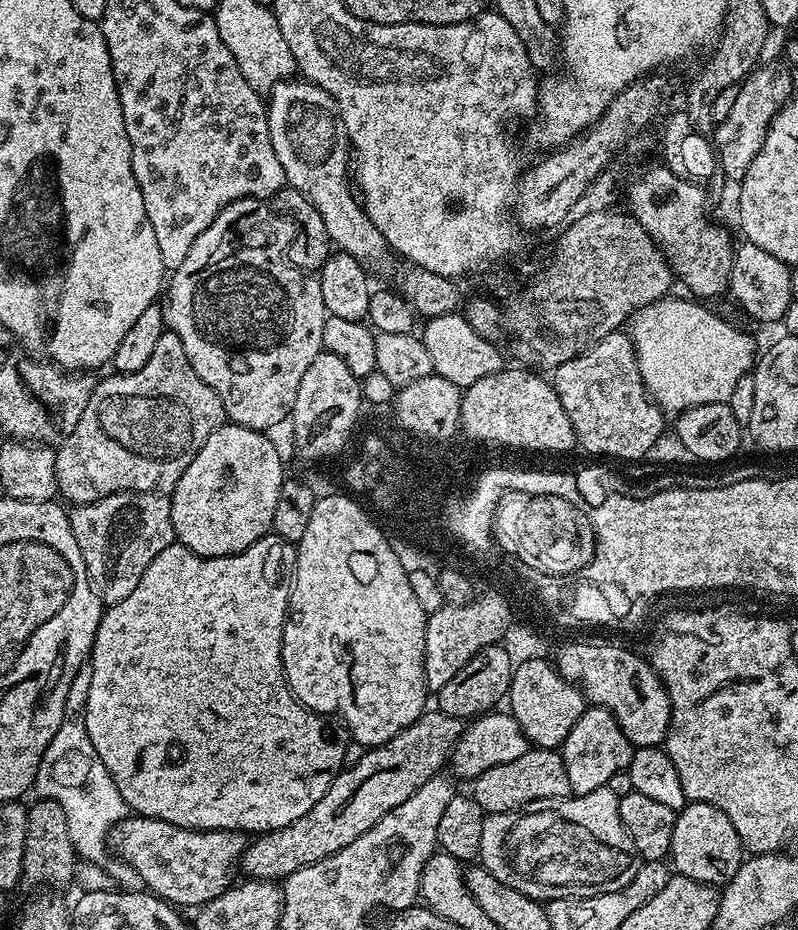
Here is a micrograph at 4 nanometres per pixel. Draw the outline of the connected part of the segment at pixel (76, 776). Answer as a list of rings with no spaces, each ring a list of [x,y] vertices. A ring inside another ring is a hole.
[[[84,666],[70,682],[70,690],[66,698],[65,717],[62,726],[58,726],[58,734],[54,734],[44,751],[42,762],[36,771],[34,792],[41,800],[53,800],[62,806],[66,814],[66,826],[70,829],[70,842],[74,846],[77,857],[96,868],[101,868],[117,889],[125,892],[145,891],[142,874],[130,866],[130,862],[121,860],[113,854],[108,846],[108,831],[129,815],[128,803],[118,794],[118,786],[114,786],[114,778],[110,778],[110,770],[102,766],[102,758],[98,758],[98,750],[94,750],[94,742],[86,734],[83,717],[86,698],[90,690],[91,667]]]

